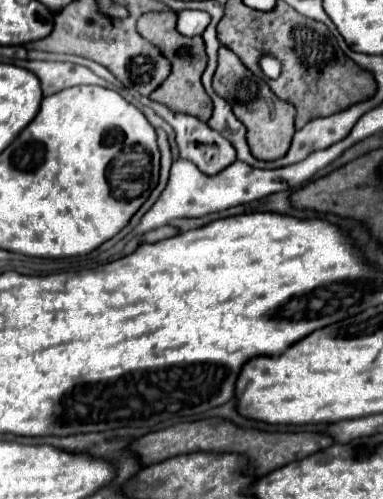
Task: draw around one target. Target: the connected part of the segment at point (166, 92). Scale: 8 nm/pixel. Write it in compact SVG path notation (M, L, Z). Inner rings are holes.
M163 36L153 38L153 44L159 46L159 50L163 52L165 58L169 58L173 70L171 70L169 78L149 98L155 102L163 102L165 106L169 106L175 112L191 114L191 116L207 122L211 118L213 104L211 104L211 98L207 96L207 92L203 90L203 84L201 84L201 74L207 66L207 54L205 54L205 46L203 46L201 36L199 36L199 46L195 46L197 44L195 40L193 40L193 46L165 46L165 42L167 40ZM193 70L195 70L195 74L193 74Z

